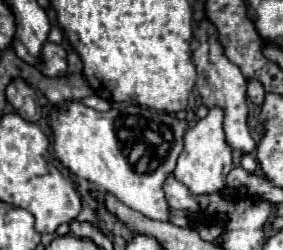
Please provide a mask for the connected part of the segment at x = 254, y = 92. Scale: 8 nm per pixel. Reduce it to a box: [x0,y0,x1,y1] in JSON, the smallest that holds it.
[248,79,264,105]

